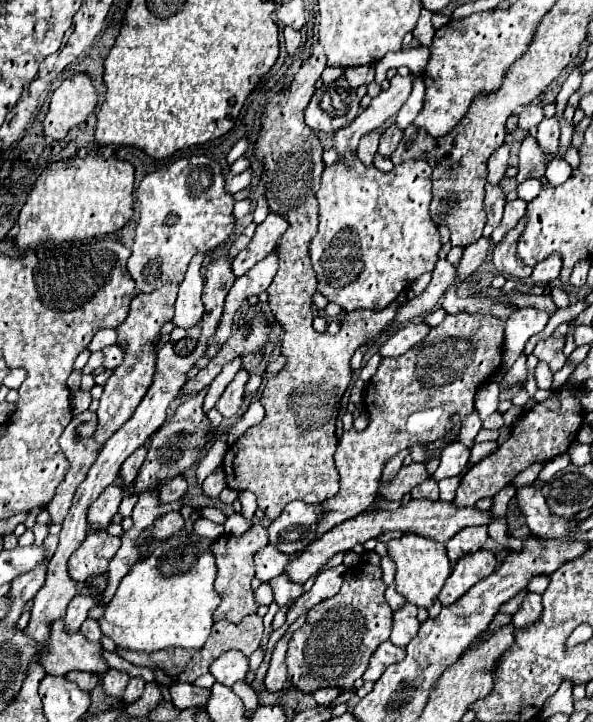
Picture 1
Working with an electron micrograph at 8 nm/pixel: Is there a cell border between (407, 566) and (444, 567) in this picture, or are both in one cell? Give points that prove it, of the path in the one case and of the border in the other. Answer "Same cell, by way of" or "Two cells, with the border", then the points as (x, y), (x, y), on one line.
Same cell, by way of (426, 558)

